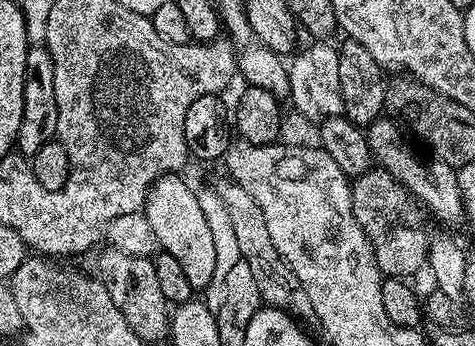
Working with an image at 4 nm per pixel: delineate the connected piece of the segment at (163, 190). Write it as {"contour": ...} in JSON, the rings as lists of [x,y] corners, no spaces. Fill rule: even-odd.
{"contour":[[[167,175],[156,179],[148,191],[144,212],[152,226],[152,235],[156,235],[159,250],[165,251],[180,263],[188,283],[196,291],[206,289],[216,281],[216,252],[212,240],[211,228],[200,209],[198,194],[190,190],[182,175]]]}

